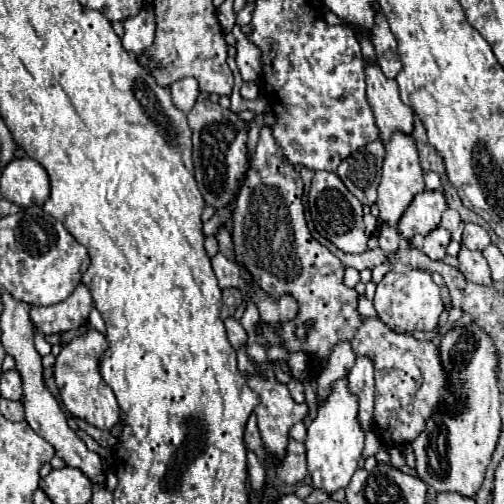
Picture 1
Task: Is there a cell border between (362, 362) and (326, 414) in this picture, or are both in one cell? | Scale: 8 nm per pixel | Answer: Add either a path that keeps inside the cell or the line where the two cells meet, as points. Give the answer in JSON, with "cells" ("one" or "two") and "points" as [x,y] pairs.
{"cells":"two","points":[[347,378],[347,385],[349,386],[350,392],[358,397],[358,420],[359,423],[362,425],[363,431],[365,432]]}

